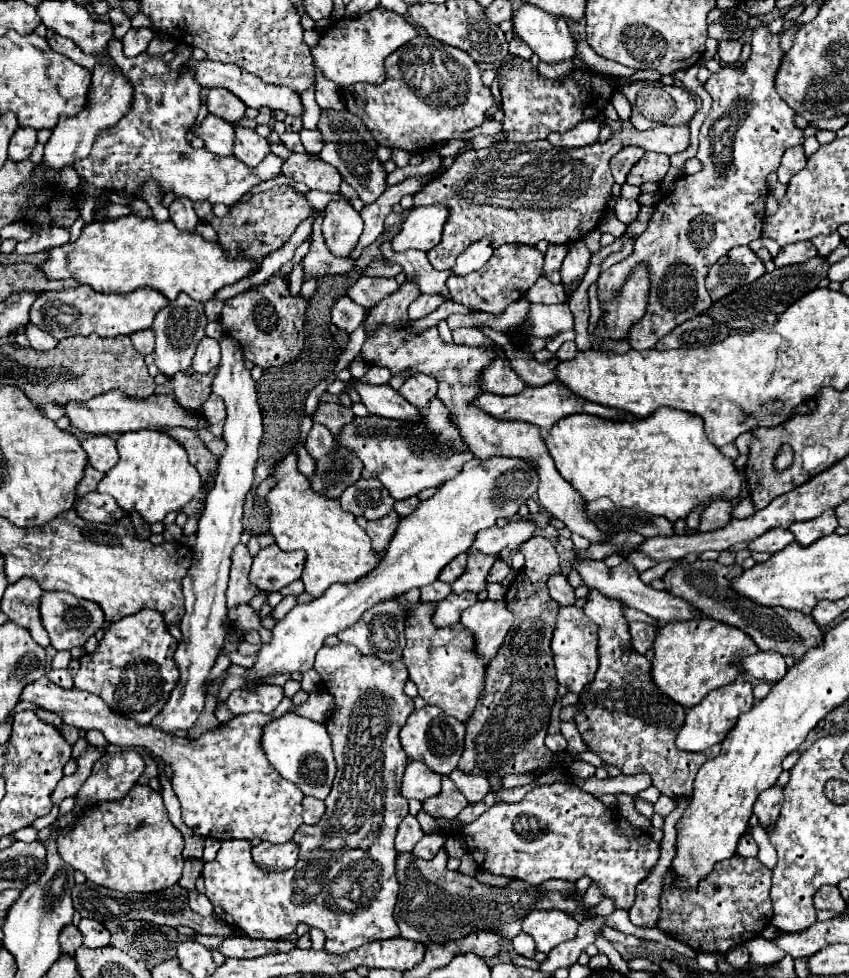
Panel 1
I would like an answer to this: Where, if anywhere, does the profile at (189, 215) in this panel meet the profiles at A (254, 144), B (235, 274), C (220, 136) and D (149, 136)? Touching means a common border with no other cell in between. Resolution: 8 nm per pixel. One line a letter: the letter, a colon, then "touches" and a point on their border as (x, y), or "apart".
A: apart
B: touches (178, 227)
C: apart
D: touches (186, 197)

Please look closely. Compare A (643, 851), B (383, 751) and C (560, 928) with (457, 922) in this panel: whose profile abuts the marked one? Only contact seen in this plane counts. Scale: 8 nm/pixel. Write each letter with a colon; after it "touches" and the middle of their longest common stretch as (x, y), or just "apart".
A: touches (542, 883)
B: touches (397, 895)
C: touches (543, 909)

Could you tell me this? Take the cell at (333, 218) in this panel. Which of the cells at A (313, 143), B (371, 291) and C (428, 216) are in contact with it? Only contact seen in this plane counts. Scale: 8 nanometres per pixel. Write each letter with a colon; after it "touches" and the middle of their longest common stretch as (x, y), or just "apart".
A: apart
B: apart
C: apart

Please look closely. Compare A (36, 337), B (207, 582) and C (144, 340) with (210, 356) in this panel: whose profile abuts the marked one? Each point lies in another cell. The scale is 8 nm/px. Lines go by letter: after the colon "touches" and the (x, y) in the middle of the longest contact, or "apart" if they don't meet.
A: apart
B: touches (219, 356)
C: apart

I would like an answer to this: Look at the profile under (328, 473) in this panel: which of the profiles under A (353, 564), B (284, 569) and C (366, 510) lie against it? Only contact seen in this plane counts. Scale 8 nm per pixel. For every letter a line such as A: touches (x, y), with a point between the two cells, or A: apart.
A: touches (320, 494)
B: apart
C: touches (348, 486)

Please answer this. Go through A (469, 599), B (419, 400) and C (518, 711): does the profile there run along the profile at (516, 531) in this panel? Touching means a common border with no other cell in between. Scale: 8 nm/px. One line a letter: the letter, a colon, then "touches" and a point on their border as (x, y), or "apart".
A: apart
B: apart
C: touches (529, 539)

